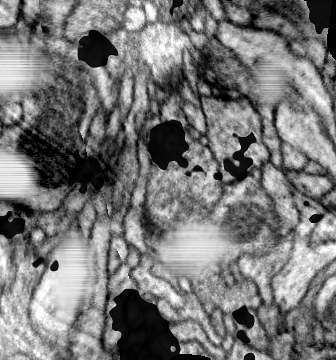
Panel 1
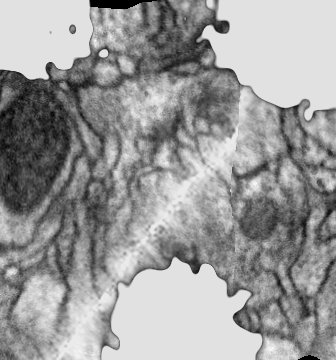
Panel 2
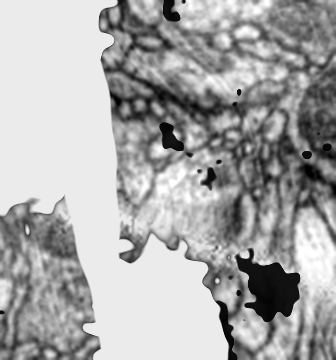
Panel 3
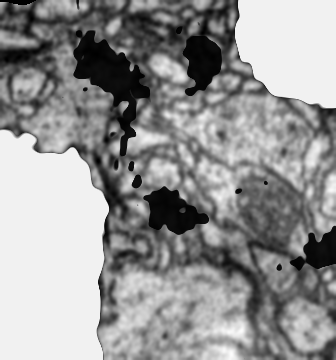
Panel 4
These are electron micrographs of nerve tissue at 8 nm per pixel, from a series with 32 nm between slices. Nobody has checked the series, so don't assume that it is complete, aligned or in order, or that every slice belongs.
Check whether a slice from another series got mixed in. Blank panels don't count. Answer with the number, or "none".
4

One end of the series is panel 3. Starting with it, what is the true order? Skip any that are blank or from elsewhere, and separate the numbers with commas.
3, 2, 1

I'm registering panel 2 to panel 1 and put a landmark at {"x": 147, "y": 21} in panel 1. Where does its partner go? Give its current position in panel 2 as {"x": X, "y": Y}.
{"x": 123, "y": 75}

